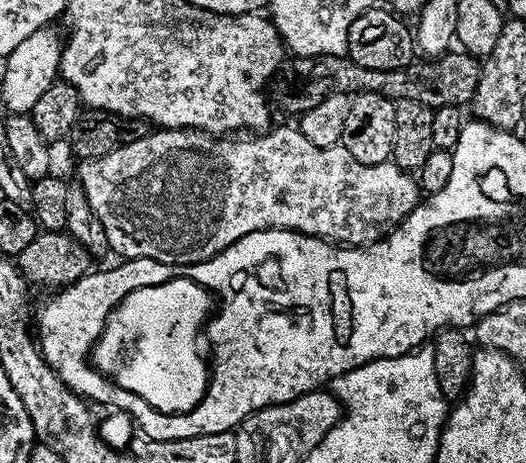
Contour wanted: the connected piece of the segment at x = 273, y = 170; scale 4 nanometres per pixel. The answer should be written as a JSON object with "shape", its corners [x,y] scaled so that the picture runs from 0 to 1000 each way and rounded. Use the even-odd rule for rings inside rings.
{"shape":[[[561,272],[521,274],[500,287],[481,289],[487,292],[481,300],[413,296],[378,279],[297,279],[268,300],[230,309],[215,326],[202,330],[202,339],[158,346],[150,354],[148,393],[163,417],[163,434],[171,434],[171,447],[179,451],[179,460],[186,460],[194,495],[202,495],[207,536],[215,544],[222,542],[236,559],[291,559],[302,568],[329,568],[352,577],[363,568],[405,559],[409,551],[420,551],[432,533],[445,529],[460,512],[492,499],[570,499],[578,508],[595,508],[601,516],[620,516],[641,529],[690,533],[732,516],[783,458],[791,441],[800,436],[802,413],[793,389],[778,371],[755,363],[745,348],[719,356],[688,356],[688,348],[673,348],[673,339],[665,339],[665,330],[650,313],[606,317]]]}

